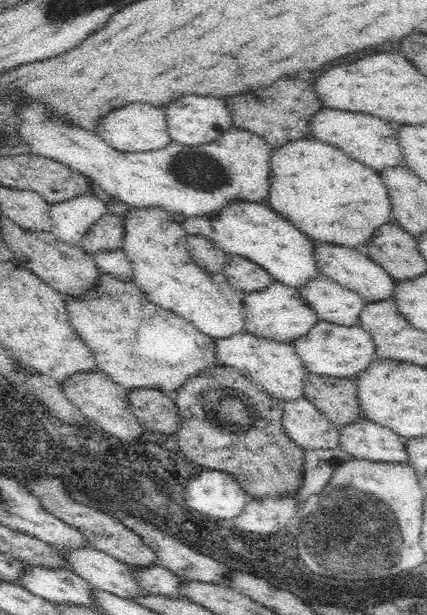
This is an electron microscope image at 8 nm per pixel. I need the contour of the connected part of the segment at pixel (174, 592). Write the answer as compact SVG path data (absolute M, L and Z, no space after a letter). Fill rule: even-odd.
M162 565L143 568L143 570L131 570L133 577L139 581L141 589L151 596L166 596L166 598L182 598L181 579Z

